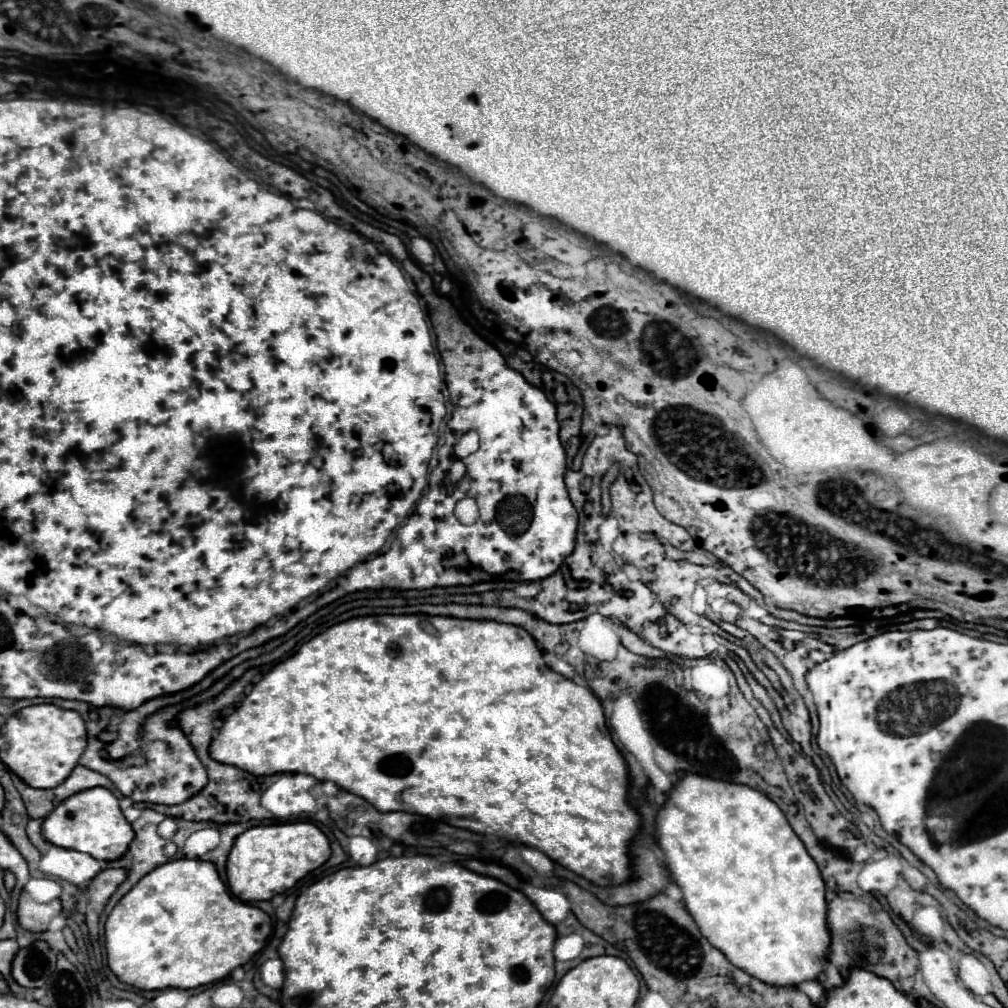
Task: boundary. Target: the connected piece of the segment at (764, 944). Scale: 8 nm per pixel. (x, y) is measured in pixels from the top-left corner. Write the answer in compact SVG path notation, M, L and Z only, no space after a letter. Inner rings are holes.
M684 774L656 822L670 876L680 886L690 916L714 948L722 950L734 966L770 986L798 986L824 974L832 938L826 926L826 884L814 858L770 798L748 786Z

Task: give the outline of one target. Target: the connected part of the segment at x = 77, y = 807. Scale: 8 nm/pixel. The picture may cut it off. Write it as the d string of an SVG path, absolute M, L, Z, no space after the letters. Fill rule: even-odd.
M90 788L82 790L66 802L60 802L42 822L44 838L60 848L70 848L78 852L86 852L96 860L116 860L120 858L128 844L134 840L134 830L126 822L118 798L108 788Z

